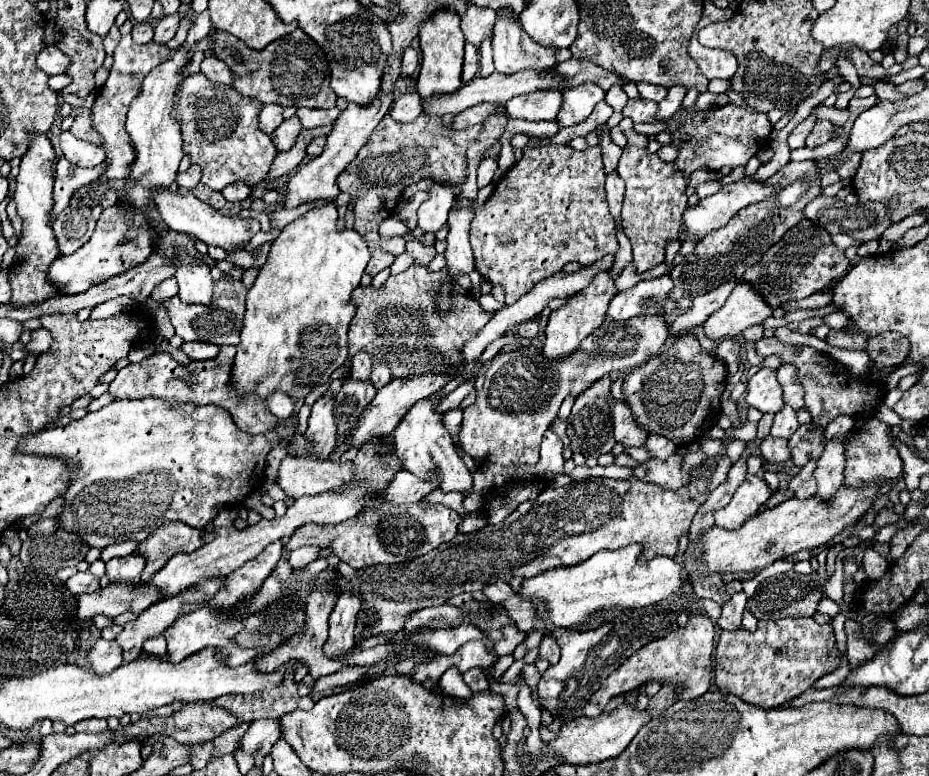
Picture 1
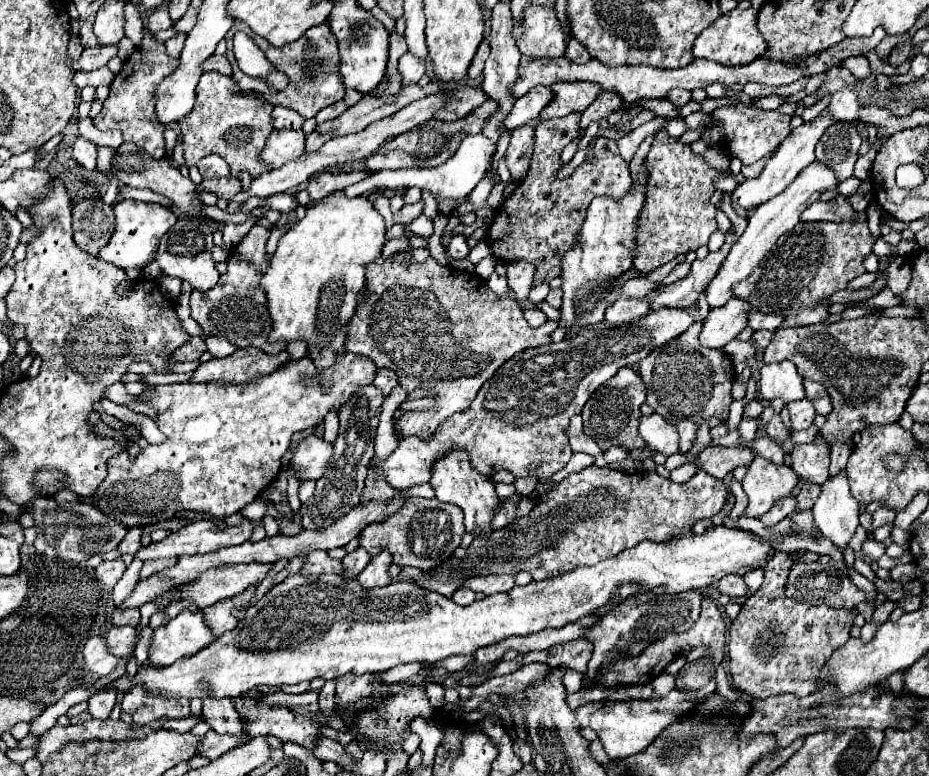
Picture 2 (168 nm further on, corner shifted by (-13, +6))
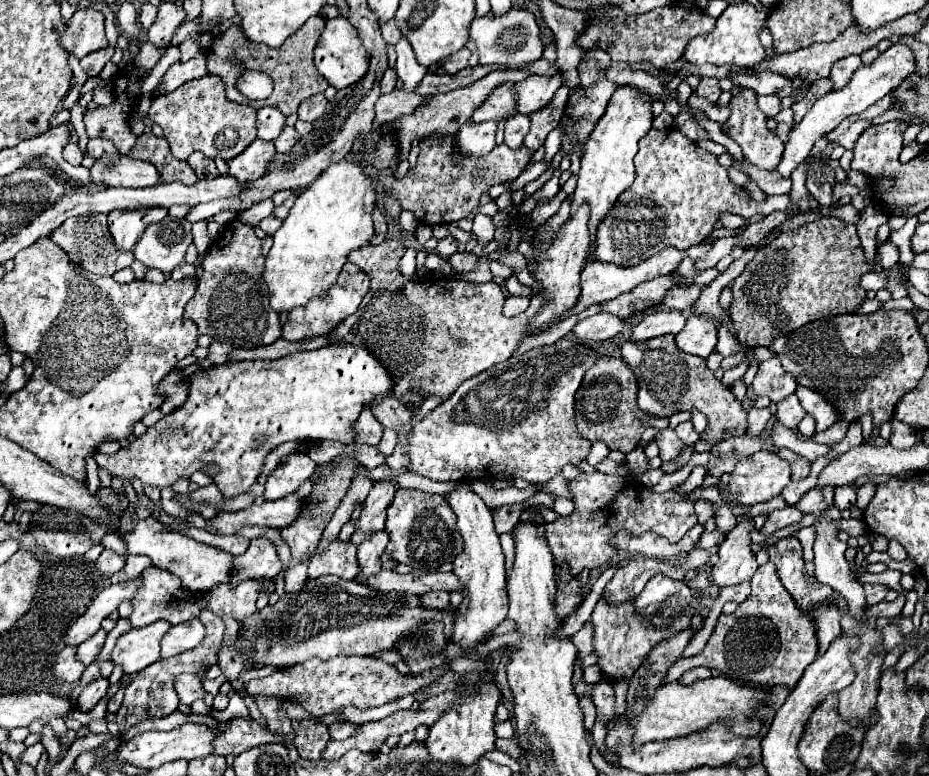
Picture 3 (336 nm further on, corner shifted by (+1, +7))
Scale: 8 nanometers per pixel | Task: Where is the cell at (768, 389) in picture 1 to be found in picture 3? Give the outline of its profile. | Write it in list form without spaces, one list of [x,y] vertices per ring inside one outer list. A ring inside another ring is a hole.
[[[775,356],[761,364],[751,386],[757,396],[767,396],[771,398],[771,402],[781,402],[785,396],[795,392],[797,380],[793,374],[783,370],[781,362]]]

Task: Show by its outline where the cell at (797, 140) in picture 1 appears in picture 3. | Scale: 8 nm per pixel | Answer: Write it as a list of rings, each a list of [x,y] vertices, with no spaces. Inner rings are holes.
[[[849,56],[849,58],[841,60],[837,66],[831,68],[829,80],[833,80],[835,88],[841,88],[841,86],[845,86],[845,84],[851,80],[853,72],[855,72],[859,66],[861,66],[861,58],[859,58],[859,56]]]

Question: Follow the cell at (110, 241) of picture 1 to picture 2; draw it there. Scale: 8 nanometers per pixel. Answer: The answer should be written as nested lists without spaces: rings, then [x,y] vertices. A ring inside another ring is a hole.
[[[123,199],[113,209],[115,209],[115,219],[117,219],[115,233],[113,233],[111,241],[103,249],[99,249],[99,253],[95,257],[105,263],[113,263],[119,269],[147,267],[149,263],[155,261],[155,249],[157,249],[161,237],[175,225],[177,215],[163,205],[133,201],[133,199]]]

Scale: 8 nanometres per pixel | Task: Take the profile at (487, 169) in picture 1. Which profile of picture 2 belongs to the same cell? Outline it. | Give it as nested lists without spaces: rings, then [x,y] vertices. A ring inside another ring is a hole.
[[[539,119],[515,129],[511,133],[511,141],[505,153],[505,163],[511,171],[511,177],[515,183],[519,183],[523,179],[523,175],[529,169],[529,157],[533,151],[533,127],[539,123]]]

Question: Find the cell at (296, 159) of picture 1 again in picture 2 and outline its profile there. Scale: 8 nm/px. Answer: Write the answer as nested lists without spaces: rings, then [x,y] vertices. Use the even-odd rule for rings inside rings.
[[[431,81],[427,87],[419,87],[419,85],[407,85],[399,91],[399,95],[393,97],[369,97],[363,95],[363,99],[349,107],[341,117],[317,124],[315,131],[321,134],[328,134],[332,138],[337,135],[349,135],[363,131],[367,125],[381,121],[385,117],[391,117],[393,113],[397,113],[399,109],[403,109],[405,105],[409,105],[415,99],[421,99],[425,95],[437,93],[441,89],[441,85],[437,81]]]

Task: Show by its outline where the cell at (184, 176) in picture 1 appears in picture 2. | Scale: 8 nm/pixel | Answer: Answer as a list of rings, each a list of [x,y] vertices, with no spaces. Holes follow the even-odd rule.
[[[207,155],[197,163],[203,177],[223,177],[229,175],[229,165],[219,155]]]

